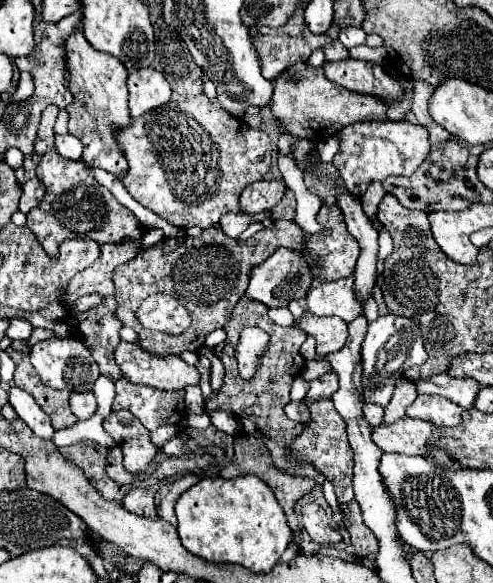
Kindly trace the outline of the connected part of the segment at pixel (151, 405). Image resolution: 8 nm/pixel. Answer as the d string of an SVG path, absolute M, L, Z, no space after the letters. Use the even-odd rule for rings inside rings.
M120 378L116 384L116 398L112 410L130 410L148 430L164 424L178 424L184 418L184 394L132 384Z

